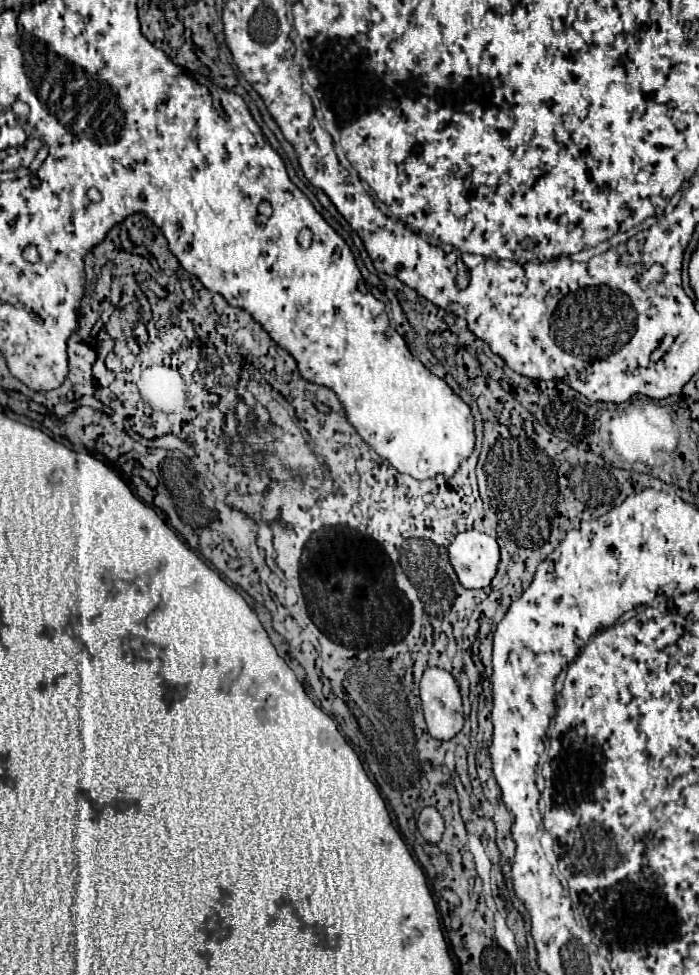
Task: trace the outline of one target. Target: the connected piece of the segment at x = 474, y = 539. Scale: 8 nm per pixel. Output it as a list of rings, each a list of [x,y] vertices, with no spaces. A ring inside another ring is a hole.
[[[478,530],[462,532],[448,548],[450,564],[464,588],[486,588],[498,568],[500,550],[492,536]]]

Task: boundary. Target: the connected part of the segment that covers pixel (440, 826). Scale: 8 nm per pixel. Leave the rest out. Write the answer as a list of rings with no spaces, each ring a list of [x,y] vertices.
[[[424,808],[418,816],[418,830],[426,842],[436,844],[444,834],[444,820],[436,808]]]

